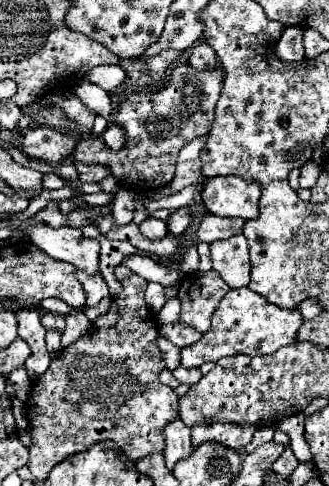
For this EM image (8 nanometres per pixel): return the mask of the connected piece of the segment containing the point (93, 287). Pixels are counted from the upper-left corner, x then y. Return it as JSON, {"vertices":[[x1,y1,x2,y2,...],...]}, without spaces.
{"vertices":[[77,271,77,279,81,281,81,285,87,291,87,303,85,307,95,307,99,305,99,301,109,293,107,291,107,283,101,275,87,275,83,271]]}

